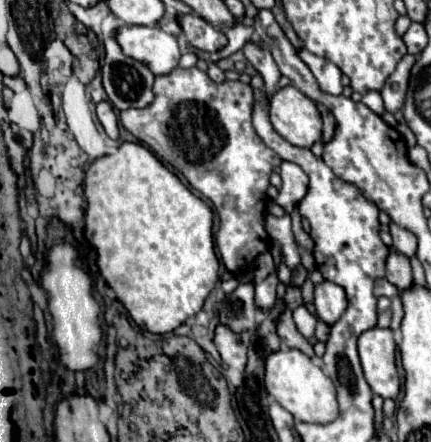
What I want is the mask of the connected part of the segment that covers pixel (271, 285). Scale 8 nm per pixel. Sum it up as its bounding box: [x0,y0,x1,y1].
[256,275,278,311]

